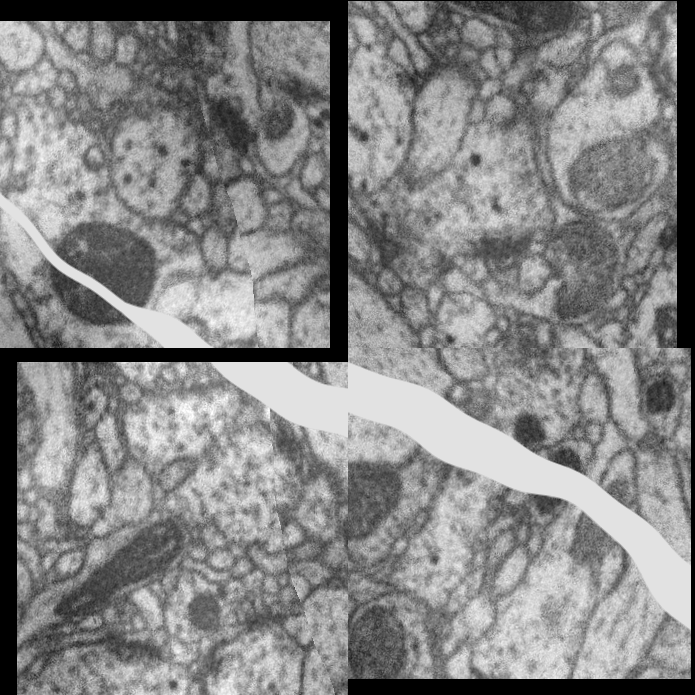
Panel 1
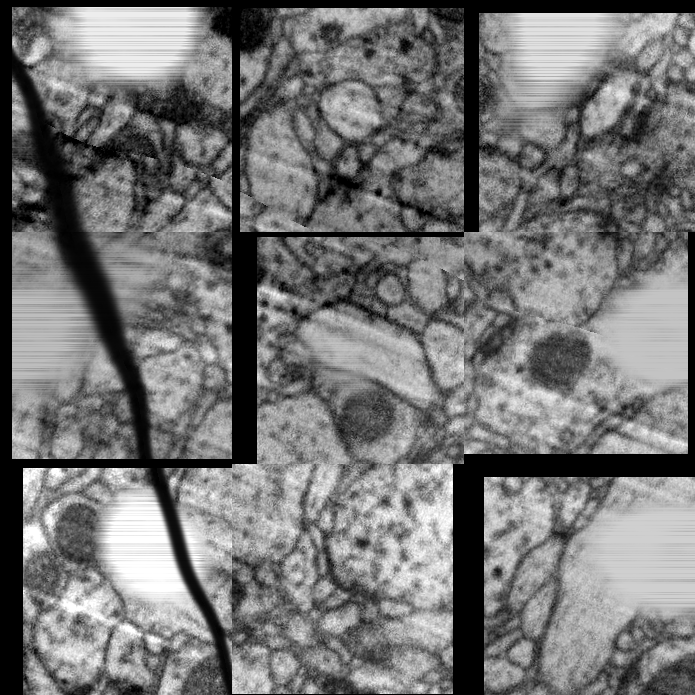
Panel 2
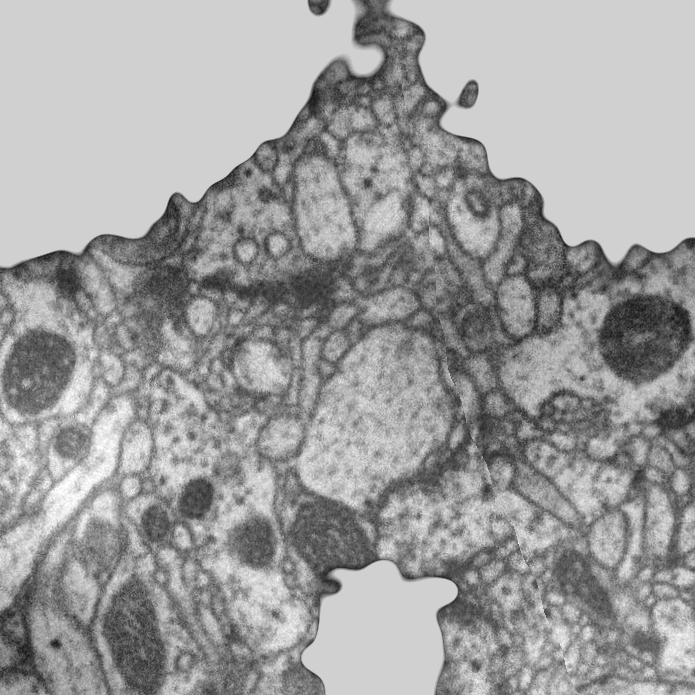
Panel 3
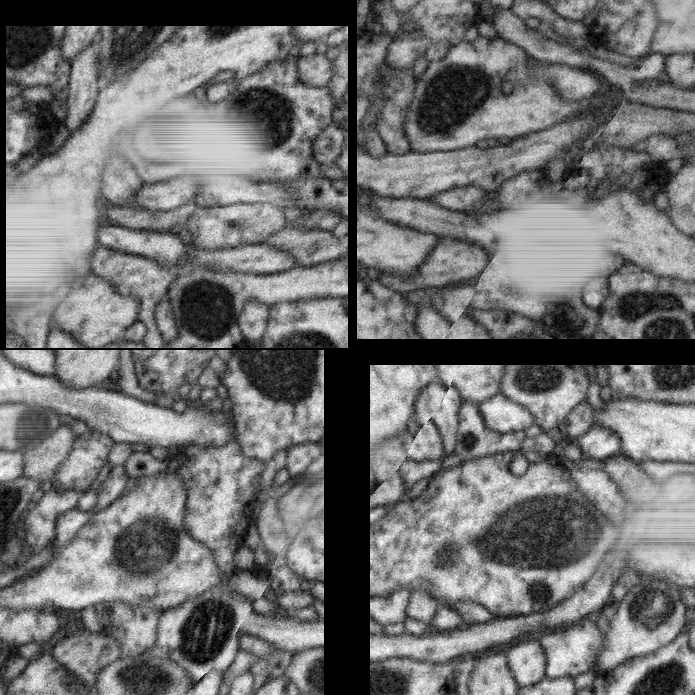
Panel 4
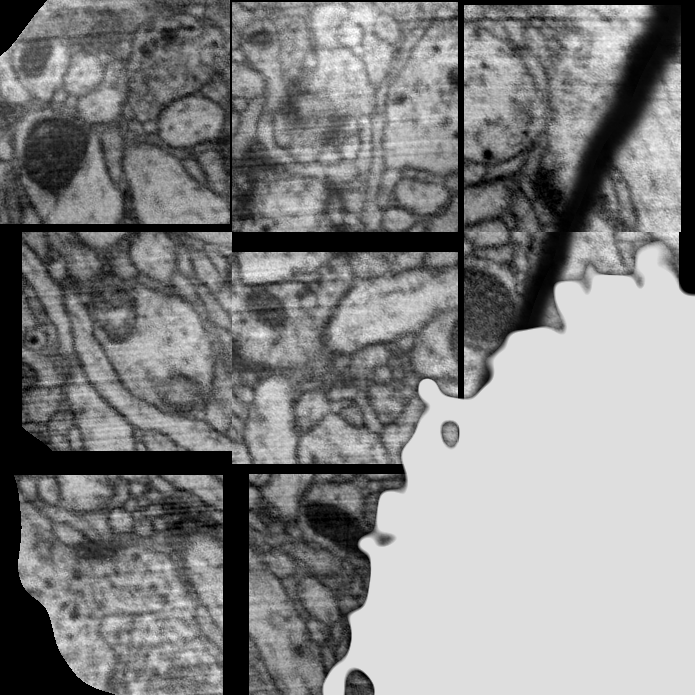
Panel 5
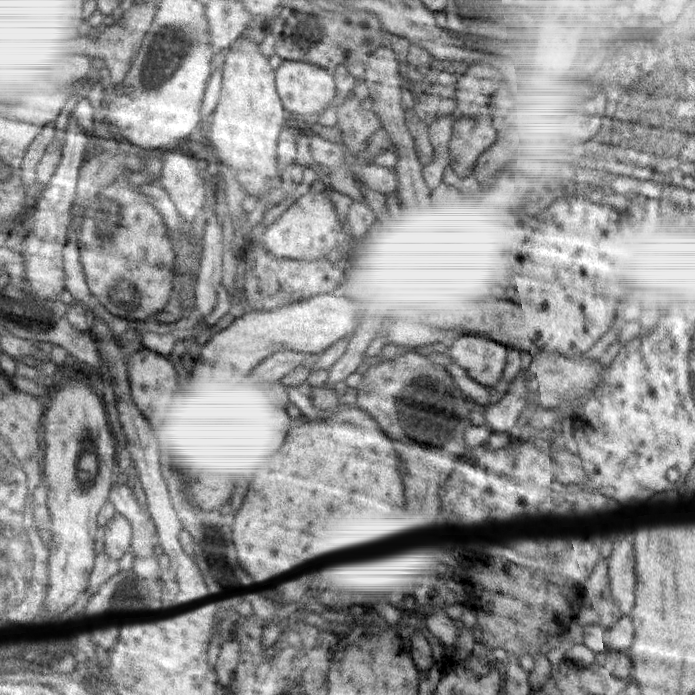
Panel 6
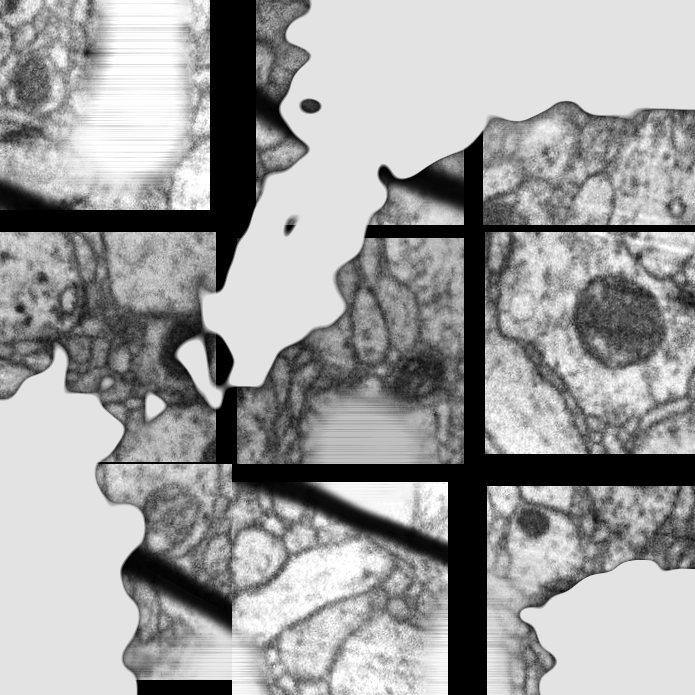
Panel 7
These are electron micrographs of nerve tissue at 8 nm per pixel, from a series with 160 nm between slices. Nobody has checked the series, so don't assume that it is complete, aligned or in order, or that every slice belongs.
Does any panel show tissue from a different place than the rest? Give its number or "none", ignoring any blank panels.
4

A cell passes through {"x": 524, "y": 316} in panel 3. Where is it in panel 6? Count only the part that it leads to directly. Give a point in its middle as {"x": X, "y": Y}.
{"x": 481, "y": 359}

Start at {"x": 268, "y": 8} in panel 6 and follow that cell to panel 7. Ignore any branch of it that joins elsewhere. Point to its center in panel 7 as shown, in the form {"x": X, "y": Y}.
{"x": 505, "y": 492}

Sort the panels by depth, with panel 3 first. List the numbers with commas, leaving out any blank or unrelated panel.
3, 1, 7, 2, 5, 6

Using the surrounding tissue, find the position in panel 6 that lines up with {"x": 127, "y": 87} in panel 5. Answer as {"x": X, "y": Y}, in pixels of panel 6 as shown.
{"x": 280, "y": 21}

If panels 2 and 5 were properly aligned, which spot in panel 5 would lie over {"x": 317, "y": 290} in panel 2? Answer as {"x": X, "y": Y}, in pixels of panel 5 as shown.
{"x": 337, "y": 293}

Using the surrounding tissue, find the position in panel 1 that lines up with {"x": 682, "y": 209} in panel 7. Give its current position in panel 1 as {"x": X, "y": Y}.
{"x": 559, "y": 642}

